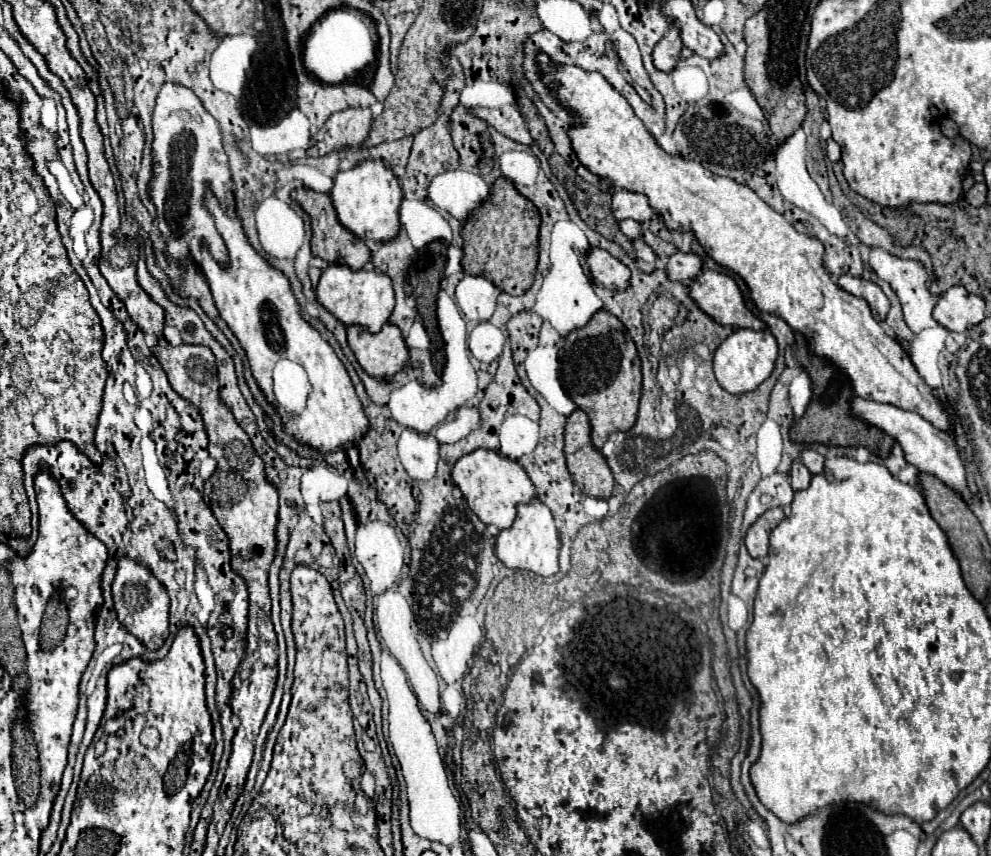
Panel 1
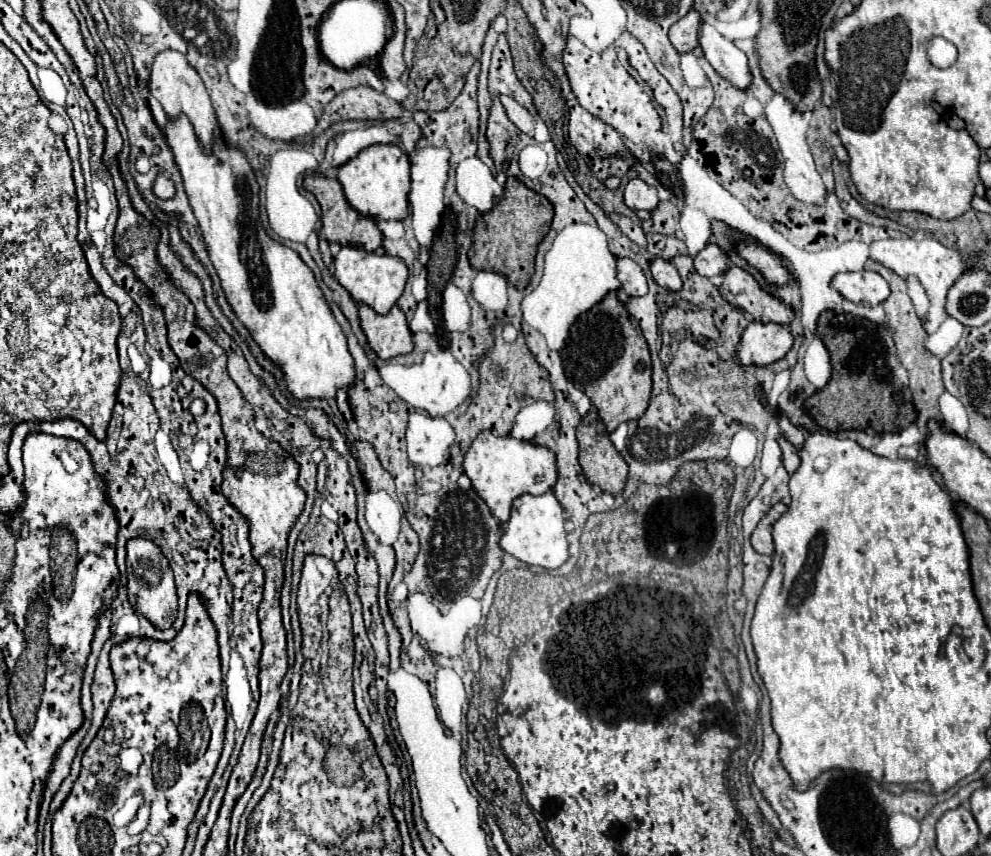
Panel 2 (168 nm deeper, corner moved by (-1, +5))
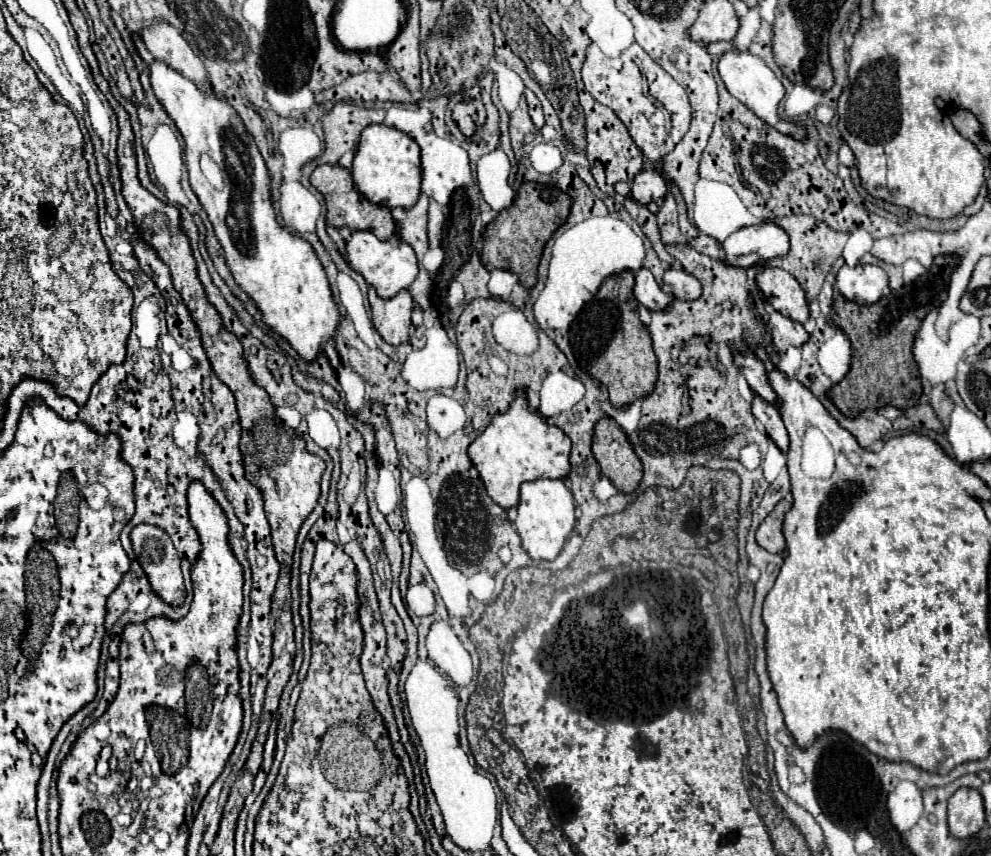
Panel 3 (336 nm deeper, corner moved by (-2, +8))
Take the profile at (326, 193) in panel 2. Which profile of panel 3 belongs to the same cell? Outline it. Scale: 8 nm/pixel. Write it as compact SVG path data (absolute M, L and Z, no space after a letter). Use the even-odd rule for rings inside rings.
M322 164L318 166L312 176L310 176L310 184L322 192L324 200L326 200L326 208L328 208L328 226L336 226L336 228L350 228L352 232L356 230L372 230L380 240L388 240L390 236L396 234L396 222L392 218L392 212L380 204L372 204L366 196L362 196L356 190L356 184L352 180L350 170L338 166L338 164Z

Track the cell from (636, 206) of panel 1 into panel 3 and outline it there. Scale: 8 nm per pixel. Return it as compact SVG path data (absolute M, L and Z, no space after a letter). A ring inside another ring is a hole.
M642 170L632 180L632 196L640 204L660 202L668 192L668 184L658 170Z

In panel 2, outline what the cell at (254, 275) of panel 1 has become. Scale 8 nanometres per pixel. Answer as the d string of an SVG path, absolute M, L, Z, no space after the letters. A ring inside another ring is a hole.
M185 115L177 117L175 121L167 121L165 135L169 147L173 149L175 163L181 171L185 193L199 221L199 229L205 239L209 259L221 279L227 303L235 311L237 319L247 327L247 331L251 333L253 341L261 347L265 357L271 359L283 371L287 391L295 399L335 401L339 389L347 391L347 387L355 383L355 365L351 353L347 351L345 335L337 325L335 317L331 315L311 269L299 259L295 251L281 243L275 243L263 231L263 225L259 221L259 185L245 155L239 149L227 145L223 137L215 141L211 153L205 153L199 147L193 127Z

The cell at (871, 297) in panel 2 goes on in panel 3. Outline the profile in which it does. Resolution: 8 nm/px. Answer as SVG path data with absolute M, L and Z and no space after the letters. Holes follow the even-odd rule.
M858 264L854 268L842 266L836 276L836 288L844 298L858 302L860 306L874 304L882 298L888 286L888 274L874 264Z

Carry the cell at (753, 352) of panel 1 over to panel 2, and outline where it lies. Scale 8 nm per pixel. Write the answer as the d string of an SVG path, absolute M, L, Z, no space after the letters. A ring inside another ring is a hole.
M751 321L745 331L741 333L739 347L735 349L735 361L741 367L765 367L781 357L791 349L793 335L787 325L777 323L757 323Z

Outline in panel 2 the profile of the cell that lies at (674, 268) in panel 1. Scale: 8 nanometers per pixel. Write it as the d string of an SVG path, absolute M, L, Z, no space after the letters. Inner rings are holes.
M707 245L699 255L693 257L695 269L703 277L715 277L721 275L727 269L727 255L717 245Z

